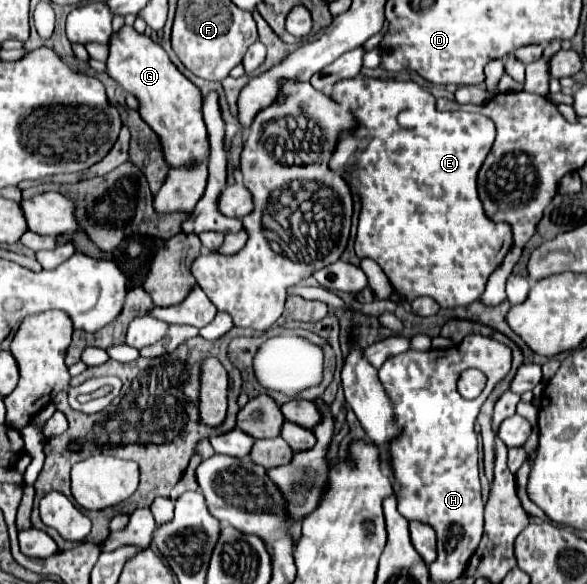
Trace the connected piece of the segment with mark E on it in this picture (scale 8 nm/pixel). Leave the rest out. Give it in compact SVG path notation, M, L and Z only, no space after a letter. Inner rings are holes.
M357 75L337 81L327 95L337 103L345 103L357 119L355 129L345 131L337 139L329 161L329 167L345 179L351 193L361 201L355 239L357 257L373 259L405 303L427 295L447 309L479 299L489 275L513 245L507 223L487 219L477 197L477 171L495 139L491 119L465 111L441 113L435 109L435 97L415 81L387 81ZM403 111L411 111L409 125L403 125L399 119Z

